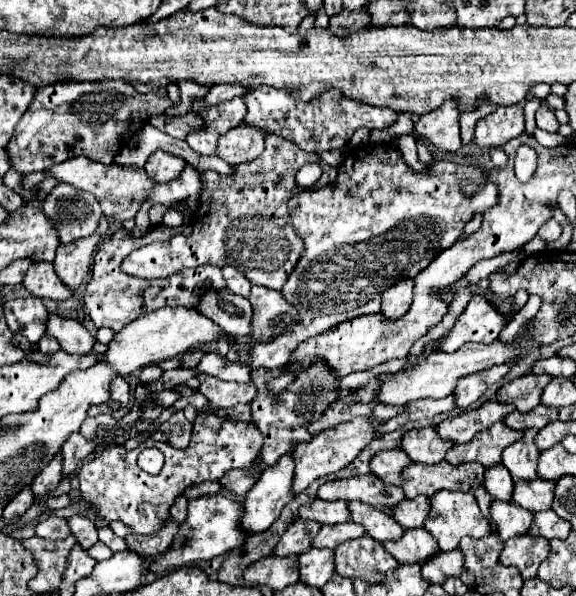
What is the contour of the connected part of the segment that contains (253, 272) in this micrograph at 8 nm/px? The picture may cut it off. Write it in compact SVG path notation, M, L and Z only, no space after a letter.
M269 134L265 138L265 152L251 162L235 166L233 176L221 176L211 170L203 172L205 190L199 196L191 236L173 236L165 242L137 248L125 258L121 270L139 278L165 278L201 264L235 266L253 284L281 290L291 270L295 270L297 258L303 254L303 242L289 222L287 202L291 192L307 190L297 184L295 176L303 164L309 164L309 156L315 154L297 150L289 138Z

